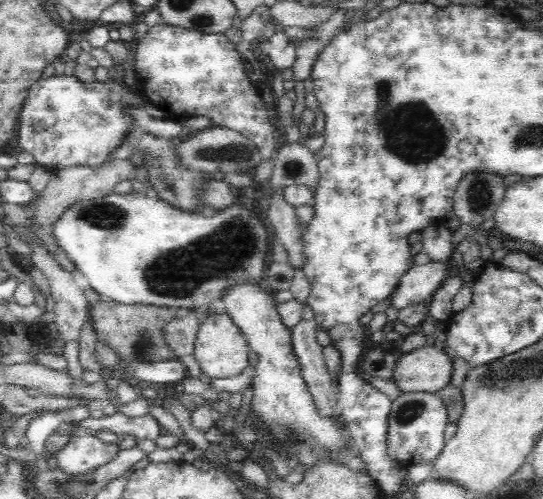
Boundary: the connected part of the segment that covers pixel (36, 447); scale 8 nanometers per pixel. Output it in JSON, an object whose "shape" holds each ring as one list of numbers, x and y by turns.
{"shape":[[83,403,75,406,73,409,64,409,63,411,44,411,36,415,28,425,25,437,27,438,27,450,29,452,42,453,45,451,45,440,56,429,62,426,69,420,81,420,92,417,92,409,94,406,90,403]]}

